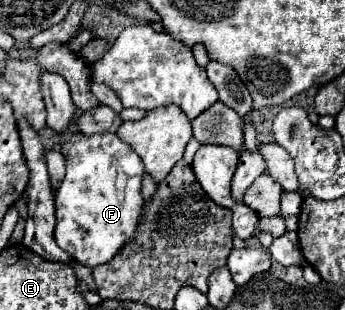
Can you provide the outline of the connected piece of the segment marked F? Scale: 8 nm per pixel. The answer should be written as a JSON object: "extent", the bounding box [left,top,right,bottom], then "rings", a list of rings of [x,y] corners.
{"extent":[55,132,145,266],"rings":[[[79,132],[63,136],[63,156],[67,174],[55,192],[55,240],[83,266],[107,264],[137,232],[143,208],[141,180],[145,174],[141,158],[115,134],[85,136]]]}

